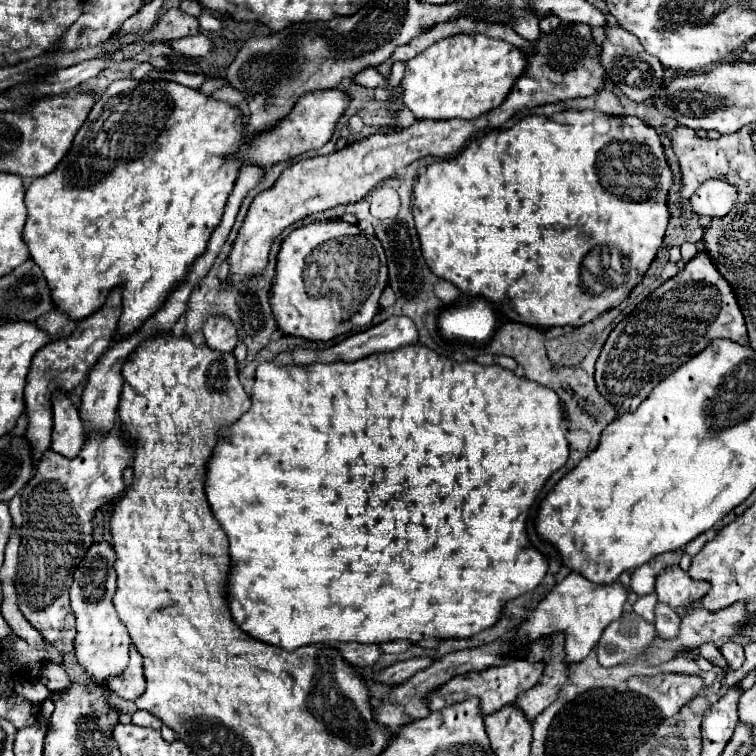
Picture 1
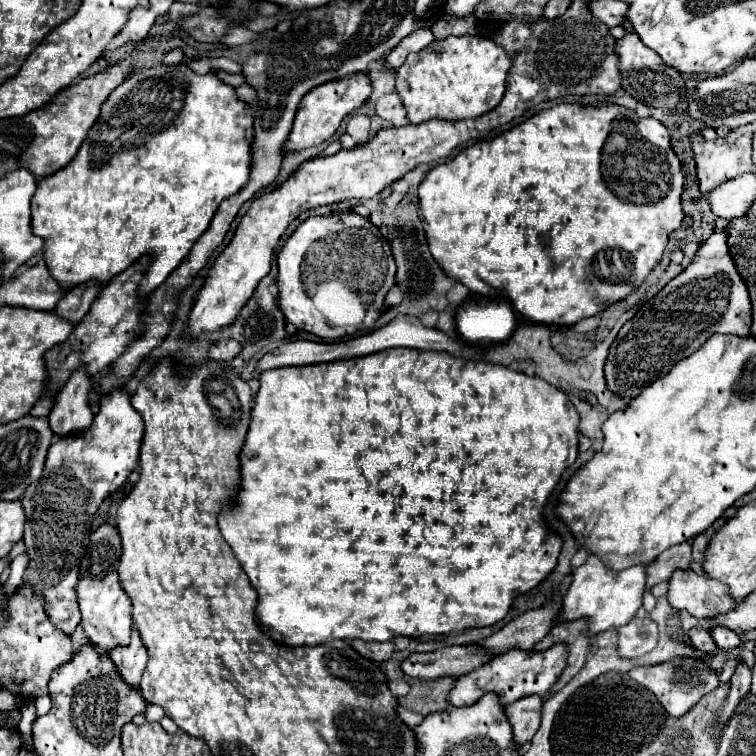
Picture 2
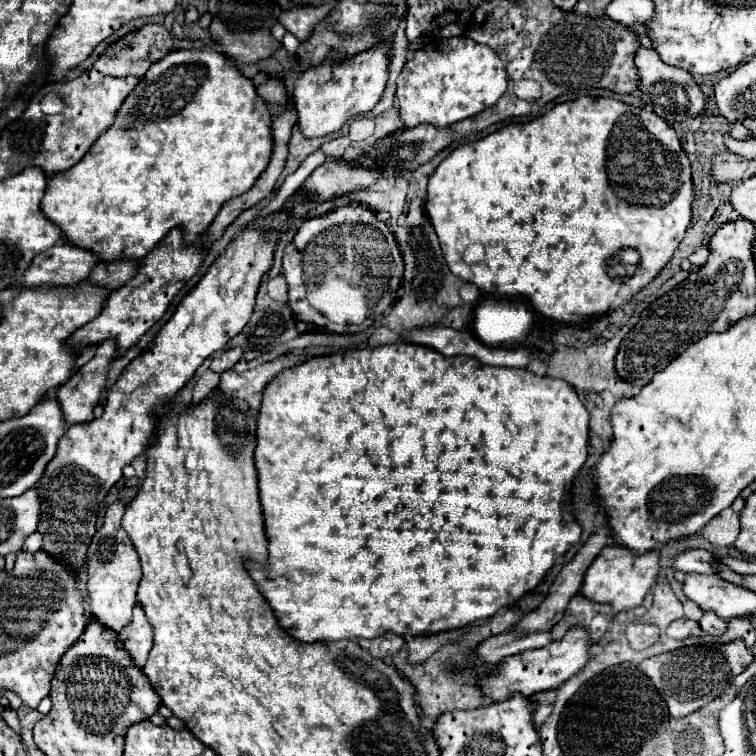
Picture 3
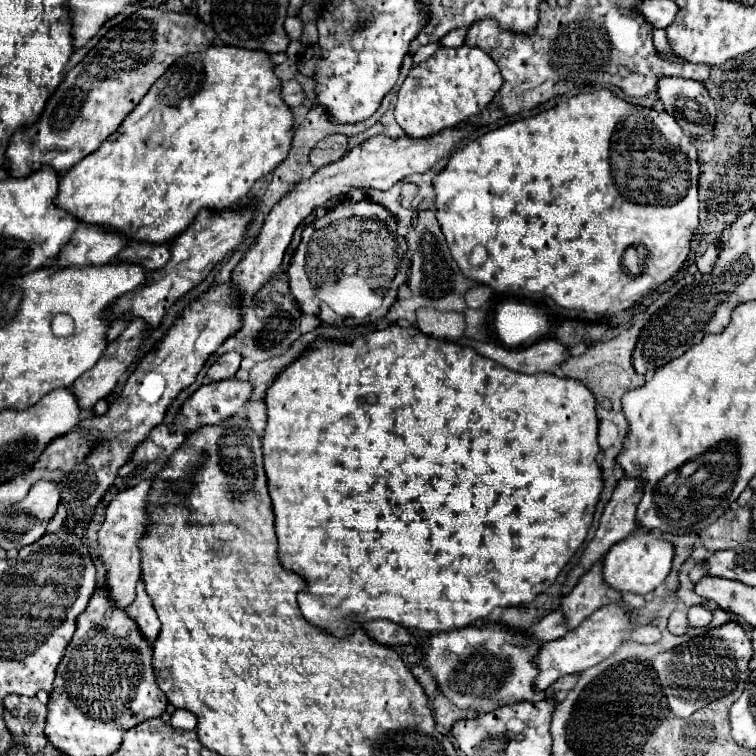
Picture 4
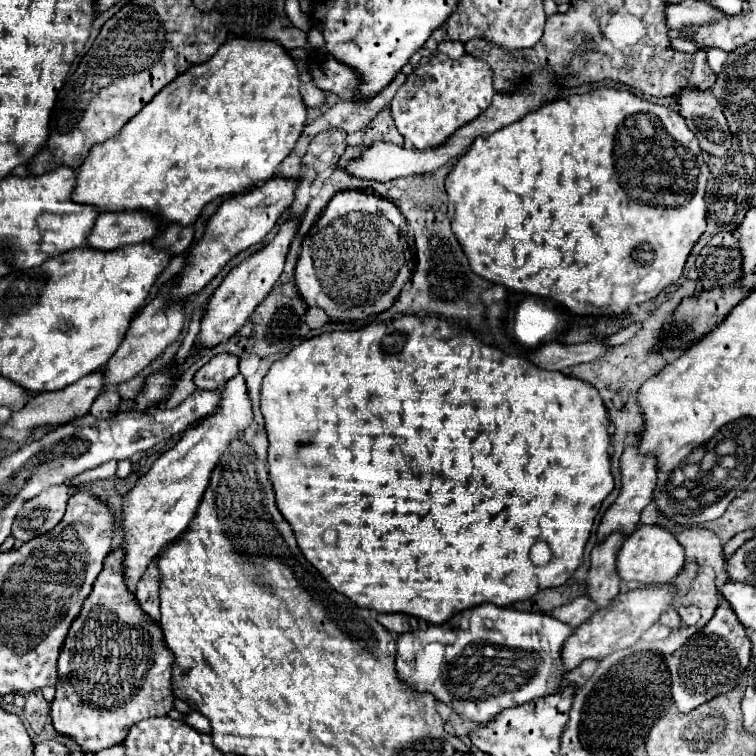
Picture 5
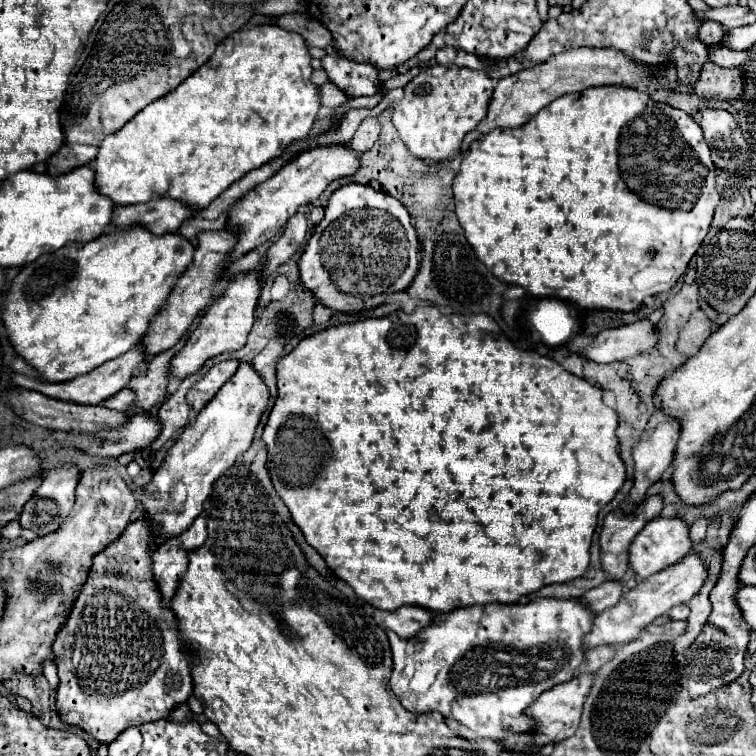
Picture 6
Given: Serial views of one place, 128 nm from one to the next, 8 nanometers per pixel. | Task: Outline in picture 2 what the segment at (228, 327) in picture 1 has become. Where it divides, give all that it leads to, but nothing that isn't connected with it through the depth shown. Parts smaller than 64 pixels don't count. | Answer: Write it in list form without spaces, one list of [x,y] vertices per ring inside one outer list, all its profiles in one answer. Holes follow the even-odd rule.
[[[220,338],[216,344],[210,346],[208,354],[212,360],[232,360],[234,356],[238,356],[242,350],[238,340],[228,340],[228,338]]]

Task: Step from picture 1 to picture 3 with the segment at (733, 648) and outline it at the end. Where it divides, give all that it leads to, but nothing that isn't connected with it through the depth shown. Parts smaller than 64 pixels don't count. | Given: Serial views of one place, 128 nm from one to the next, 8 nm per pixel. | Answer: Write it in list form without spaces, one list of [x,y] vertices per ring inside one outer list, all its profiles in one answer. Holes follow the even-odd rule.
[[[710,612],[702,616],[700,626],[702,626],[702,630],[706,634],[712,634],[712,636],[722,636],[726,632],[726,628],[728,628],[728,624],[724,620],[720,620],[718,616],[712,616]]]

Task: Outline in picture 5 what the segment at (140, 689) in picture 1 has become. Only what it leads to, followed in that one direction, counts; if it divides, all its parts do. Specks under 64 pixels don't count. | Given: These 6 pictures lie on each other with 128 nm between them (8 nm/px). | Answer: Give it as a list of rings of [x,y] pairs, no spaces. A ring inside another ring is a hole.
[[[152,562],[152,566],[144,572],[144,576],[138,582],[136,588],[136,600],[138,606],[154,620],[160,620],[160,598],[158,598],[158,572],[156,572],[156,562]]]

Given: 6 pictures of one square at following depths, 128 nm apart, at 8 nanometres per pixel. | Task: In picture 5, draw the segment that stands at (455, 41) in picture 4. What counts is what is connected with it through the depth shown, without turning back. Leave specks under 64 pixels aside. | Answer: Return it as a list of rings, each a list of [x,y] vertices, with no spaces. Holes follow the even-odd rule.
[[[444,42],[444,44],[438,44],[438,52],[450,56],[450,58],[460,58],[464,56],[464,46],[460,42]]]

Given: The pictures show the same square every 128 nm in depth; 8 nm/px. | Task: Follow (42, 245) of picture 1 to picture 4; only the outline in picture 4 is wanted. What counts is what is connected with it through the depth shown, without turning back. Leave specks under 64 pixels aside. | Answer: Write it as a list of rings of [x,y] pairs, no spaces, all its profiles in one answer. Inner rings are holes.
[[[210,46],[202,52],[192,52],[192,54],[186,54],[186,56],[178,58],[156,80],[156,84],[152,84],[152,88],[138,102],[138,106],[124,118],[120,128],[108,140],[104,140],[104,144],[96,152],[92,152],[88,158],[80,160],[80,164],[76,164],[72,170],[68,170],[60,178],[60,186],[58,186],[58,194],[54,198],[54,204],[58,208],[62,208],[64,212],[72,214],[78,222],[112,228],[116,232],[126,234],[128,240],[146,242],[146,244],[164,244],[164,242],[170,242],[174,236],[178,236],[194,220],[198,210],[208,208],[208,210],[214,210],[214,212],[222,212],[222,210],[228,210],[228,208],[240,204],[238,200],[248,198],[252,186],[260,178],[264,178],[270,170],[274,170],[288,156],[290,142],[292,142],[290,128],[292,128],[292,110],[280,98],[280,80],[274,76],[270,56],[266,52],[248,52],[244,48]]]

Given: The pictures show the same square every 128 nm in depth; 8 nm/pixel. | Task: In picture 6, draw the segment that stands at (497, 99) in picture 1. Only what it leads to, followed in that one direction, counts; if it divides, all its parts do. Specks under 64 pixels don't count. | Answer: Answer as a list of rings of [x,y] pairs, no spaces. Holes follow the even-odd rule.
[[[442,64],[426,66],[420,70],[420,74],[416,78],[412,78],[406,84],[404,98],[394,106],[392,122],[394,122],[396,130],[400,132],[402,142],[408,146],[408,150],[414,156],[428,158],[432,162],[448,160],[448,158],[454,158],[460,154],[460,142],[462,142],[464,134],[474,130],[478,126],[478,122],[486,116],[494,88],[496,88],[496,82],[482,70],[470,70],[470,68],[460,68],[460,66],[446,68]]]

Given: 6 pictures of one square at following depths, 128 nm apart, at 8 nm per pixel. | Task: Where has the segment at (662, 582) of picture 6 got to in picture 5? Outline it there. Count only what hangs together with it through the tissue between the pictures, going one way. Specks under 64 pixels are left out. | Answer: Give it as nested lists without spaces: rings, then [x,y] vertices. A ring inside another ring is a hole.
[[[660,584],[660,586],[648,586],[648,588],[618,594],[606,608],[594,612],[592,618],[580,624],[574,630],[574,634],[566,638],[560,652],[564,662],[564,672],[574,670],[584,660],[602,660],[612,652],[632,646],[652,624],[658,622],[658,618],[666,612],[666,608],[670,608],[670,600],[674,592],[676,592],[674,586]]]

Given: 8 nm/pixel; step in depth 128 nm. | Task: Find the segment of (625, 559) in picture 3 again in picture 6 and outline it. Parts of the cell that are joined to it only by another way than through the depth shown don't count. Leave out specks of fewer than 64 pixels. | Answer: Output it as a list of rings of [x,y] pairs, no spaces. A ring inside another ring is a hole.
[[[654,518],[650,520],[642,532],[632,540],[628,550],[628,562],[636,578],[648,578],[668,566],[674,566],[684,556],[688,556],[692,548],[692,540],[688,536],[688,526],[680,518]]]

